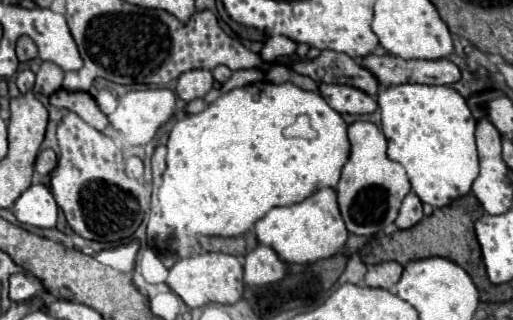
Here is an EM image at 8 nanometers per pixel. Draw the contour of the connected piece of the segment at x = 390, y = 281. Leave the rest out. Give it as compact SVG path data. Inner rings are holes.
M380 263L380 265L368 265L368 273L364 277L364 283L368 287L382 287L382 289L394 289L402 275L402 265L400 263Z

